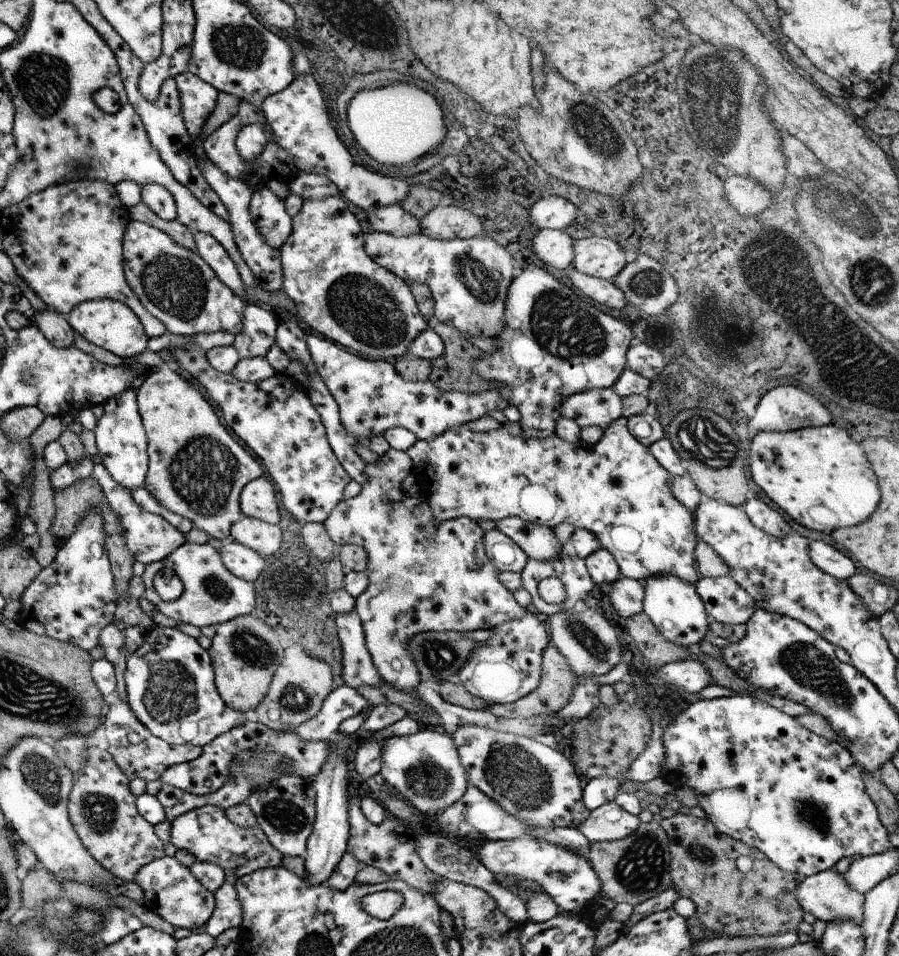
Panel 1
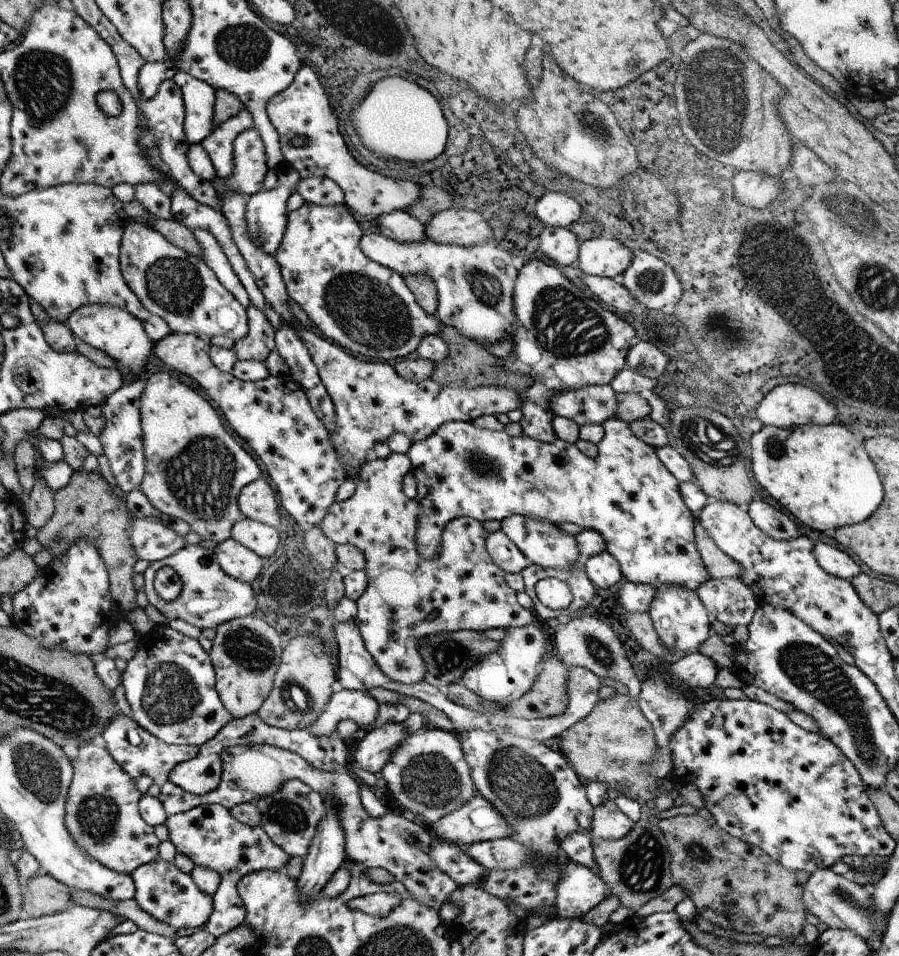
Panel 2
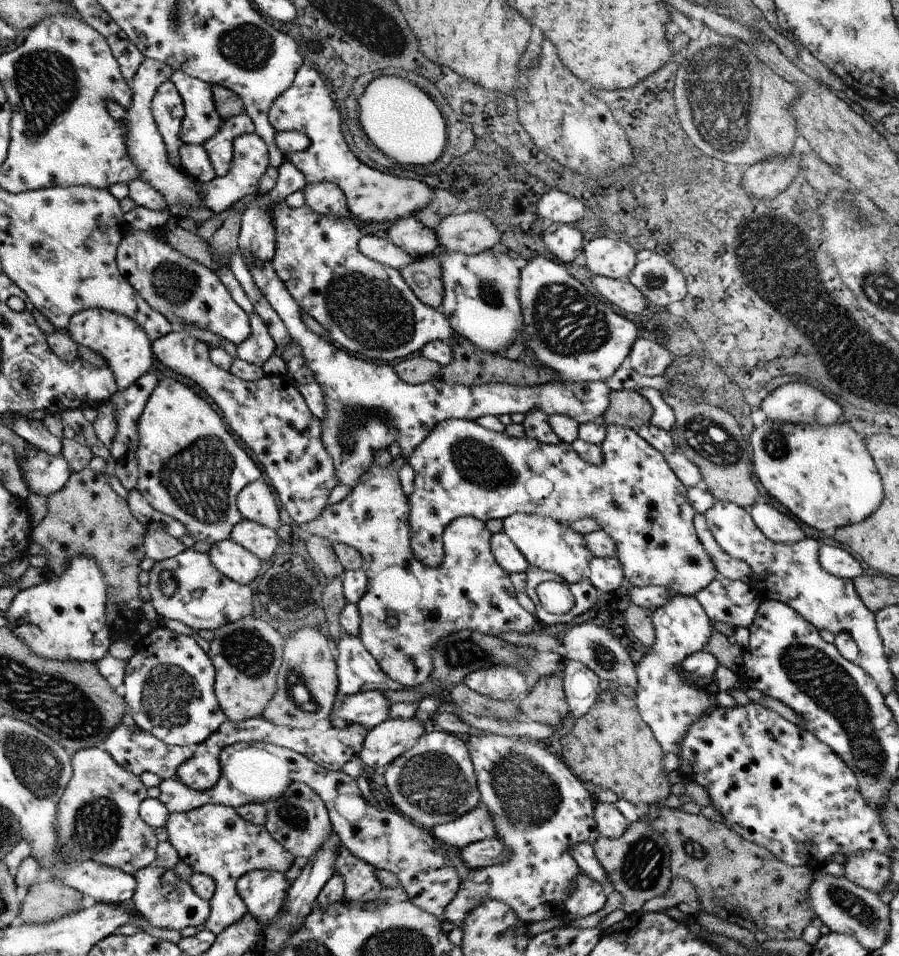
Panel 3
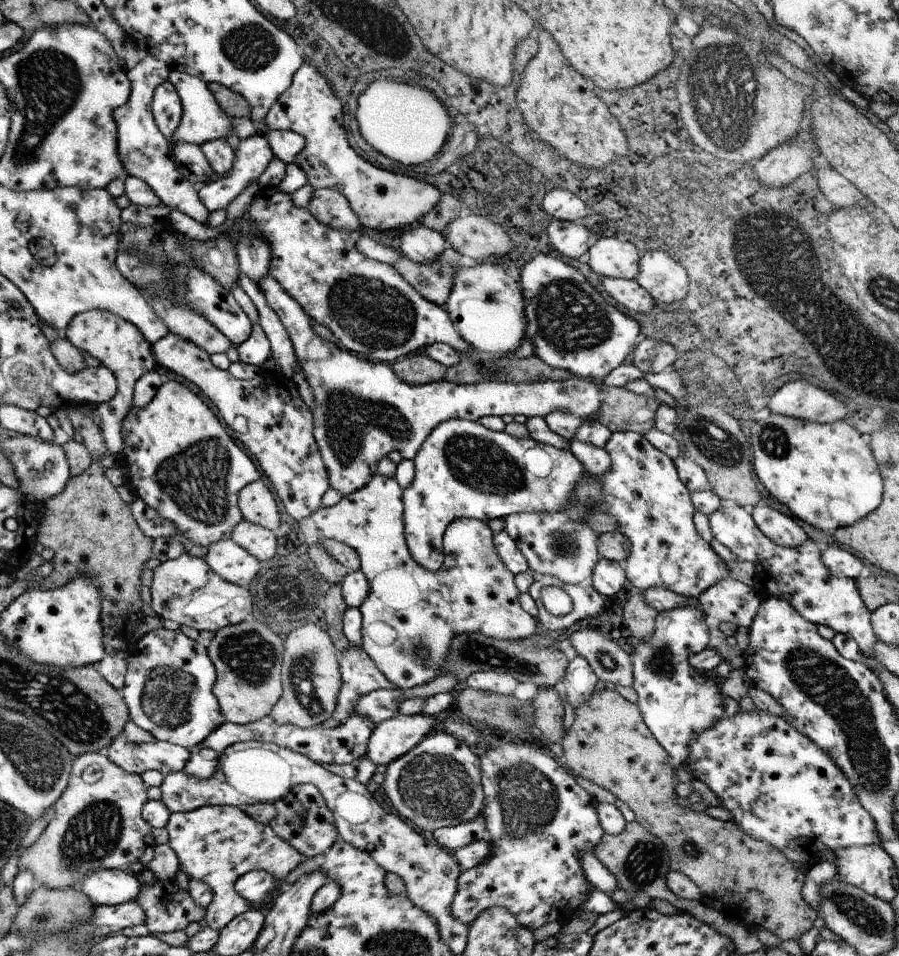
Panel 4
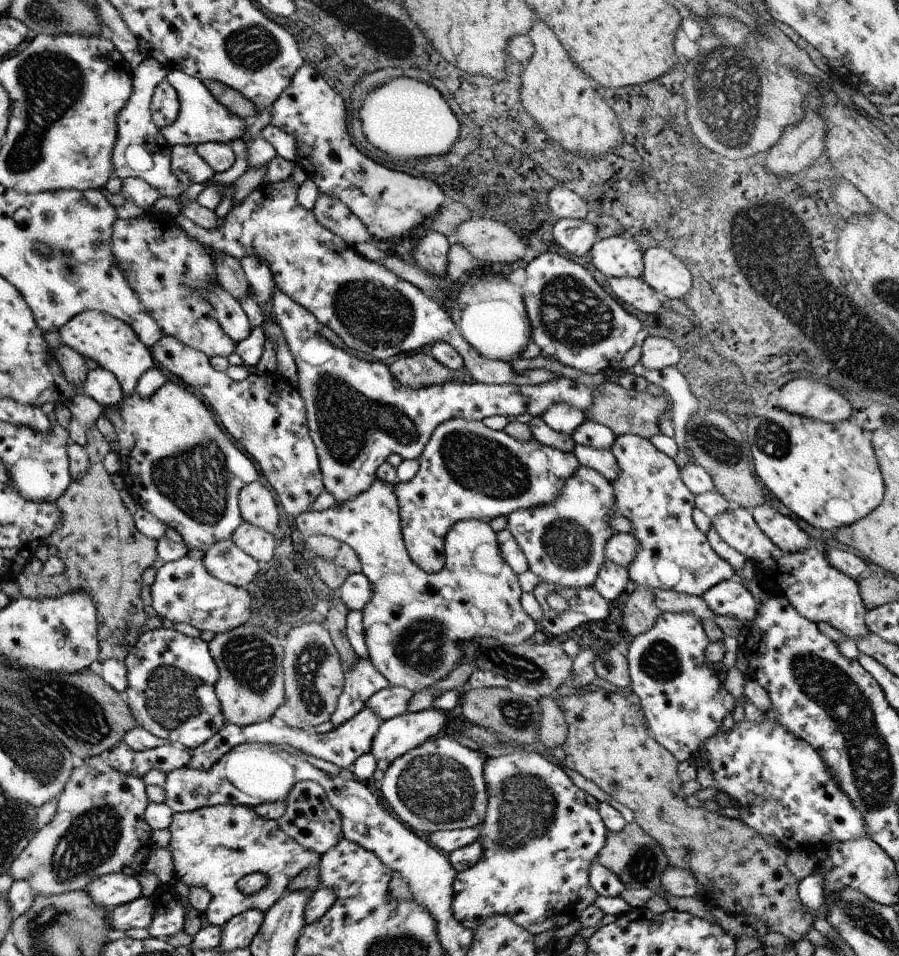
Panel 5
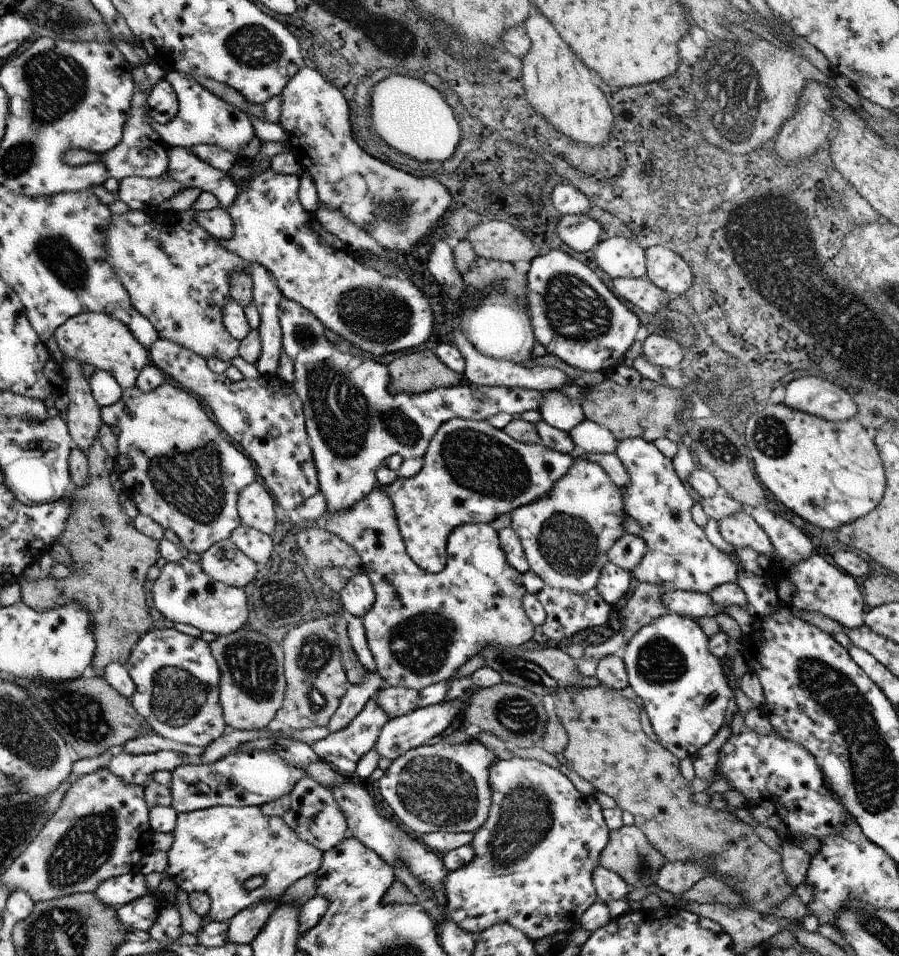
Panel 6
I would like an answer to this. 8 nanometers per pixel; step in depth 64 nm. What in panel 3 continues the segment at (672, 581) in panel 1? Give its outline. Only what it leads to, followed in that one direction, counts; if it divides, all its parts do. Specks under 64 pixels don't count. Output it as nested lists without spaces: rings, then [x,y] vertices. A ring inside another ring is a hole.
[[[674,594],[668,604],[653,611],[653,625],[654,644],[635,664],[635,701],[642,720],[652,729],[662,747],[664,772],[670,772],[679,768],[681,744],[690,725],[698,722],[717,705],[714,690],[699,686],[696,682],[687,682],[682,675],[683,660],[706,646],[712,634],[712,621],[695,596]]]

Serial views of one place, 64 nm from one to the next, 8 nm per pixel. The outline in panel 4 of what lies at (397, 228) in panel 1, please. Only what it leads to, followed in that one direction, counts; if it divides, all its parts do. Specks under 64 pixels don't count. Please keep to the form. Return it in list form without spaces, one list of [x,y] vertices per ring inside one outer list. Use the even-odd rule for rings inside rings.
[[[418,223],[402,229],[398,235],[402,255],[416,264],[432,264],[448,247],[444,234]]]

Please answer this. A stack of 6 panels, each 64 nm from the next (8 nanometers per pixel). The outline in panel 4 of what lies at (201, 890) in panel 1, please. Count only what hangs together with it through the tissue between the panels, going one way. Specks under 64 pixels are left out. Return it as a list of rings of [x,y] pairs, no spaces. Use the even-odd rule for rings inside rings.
[[[156,878],[152,886],[143,886],[136,900],[145,909],[150,934],[184,930],[192,921],[204,923],[205,910],[194,903],[188,891],[180,889],[175,880]]]

